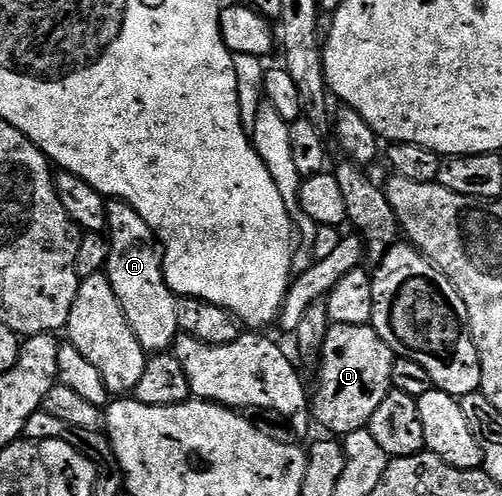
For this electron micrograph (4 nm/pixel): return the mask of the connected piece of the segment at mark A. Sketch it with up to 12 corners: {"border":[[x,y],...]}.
{"border":[[108,202],[106,273],[138,344],[171,351],[177,295],[156,235]]}

